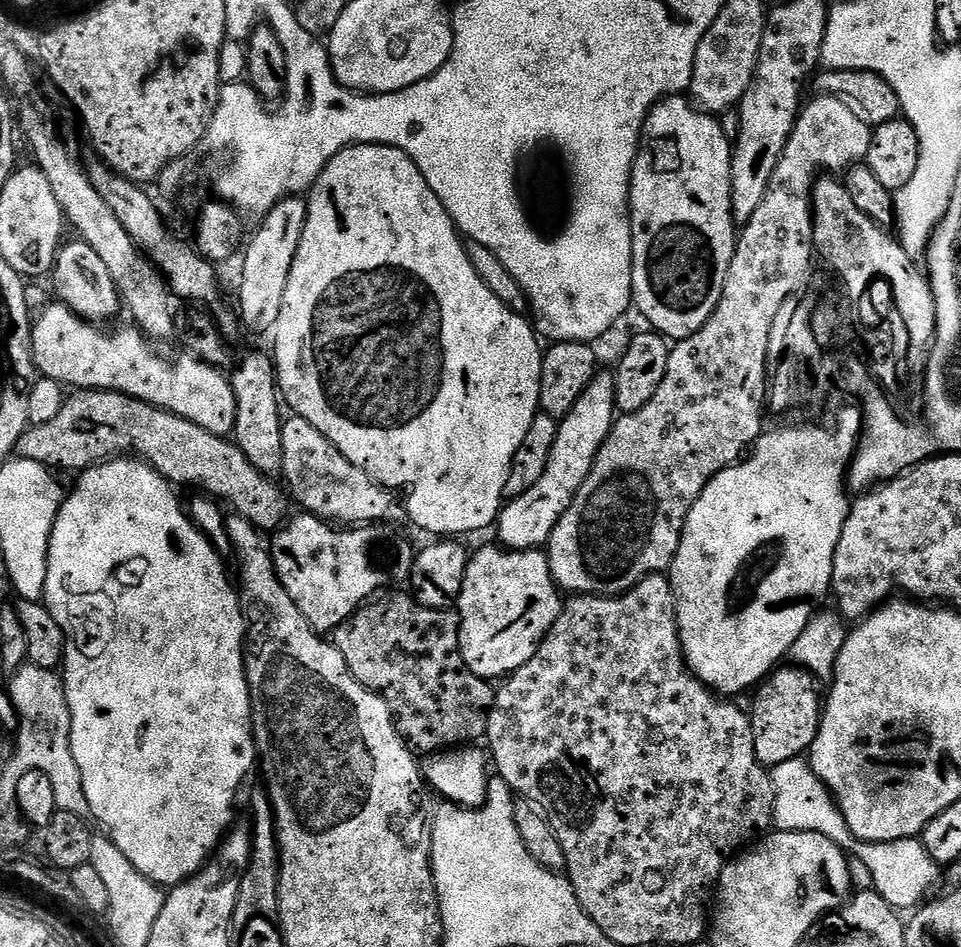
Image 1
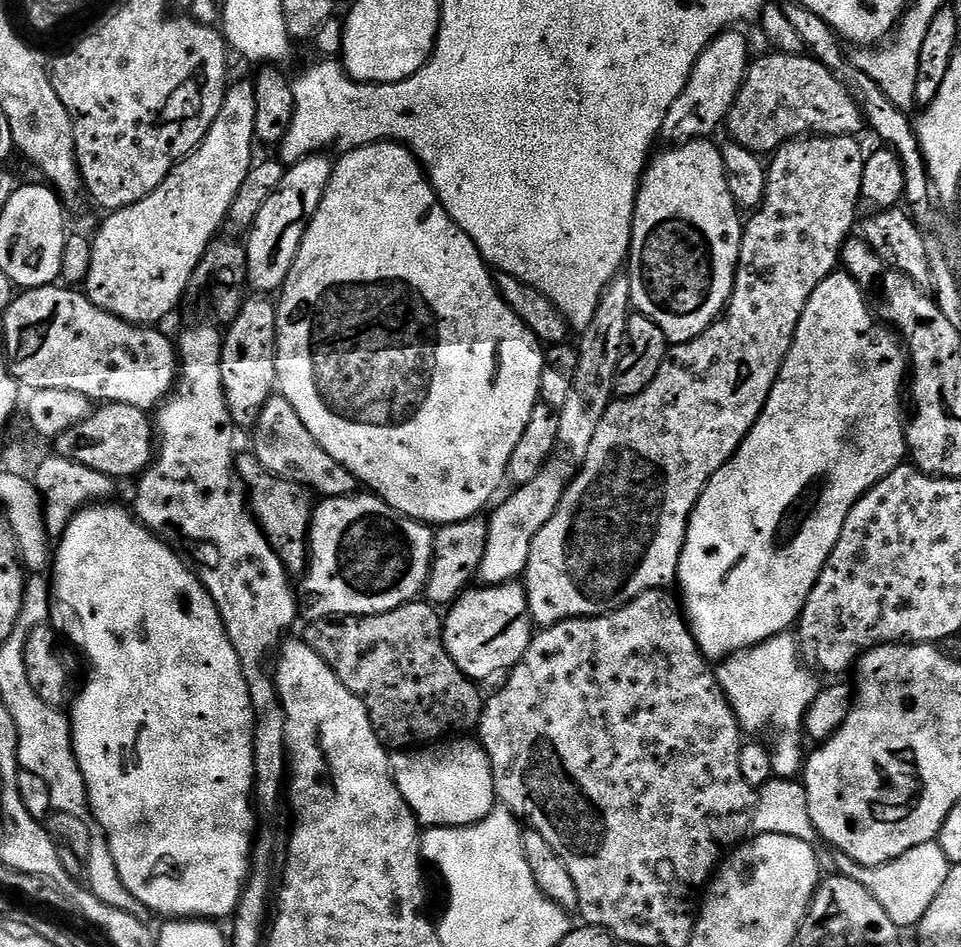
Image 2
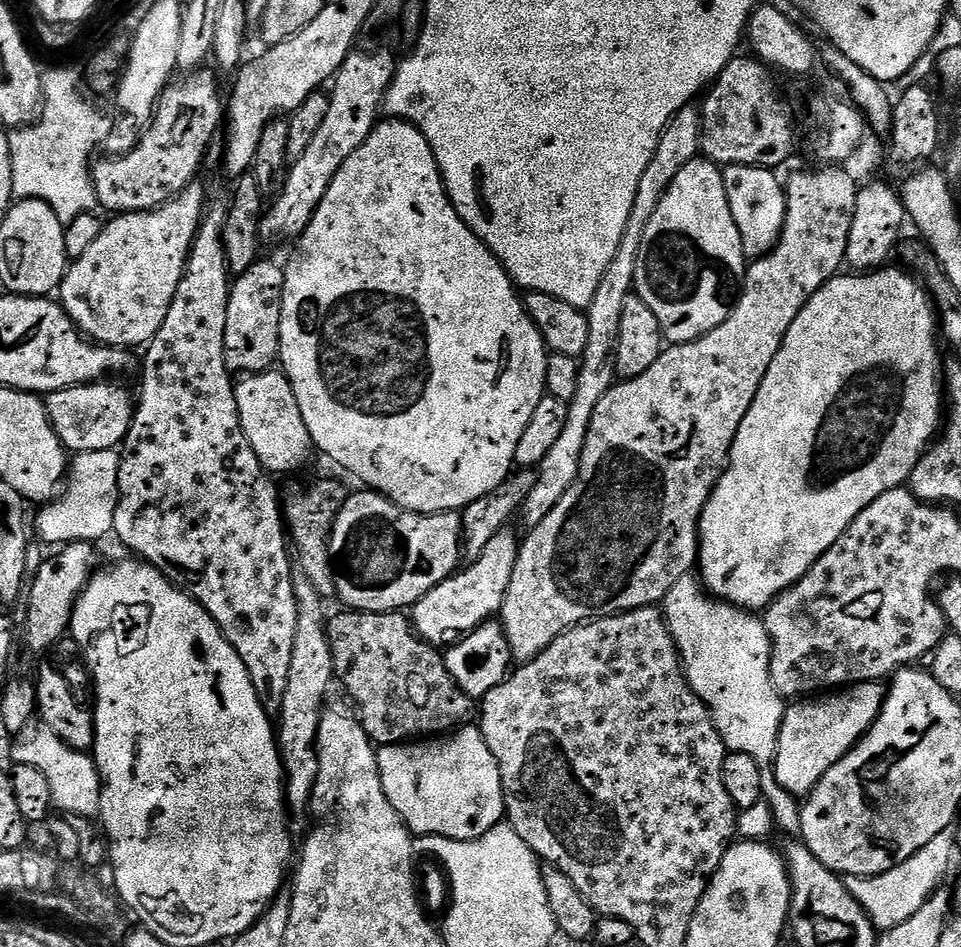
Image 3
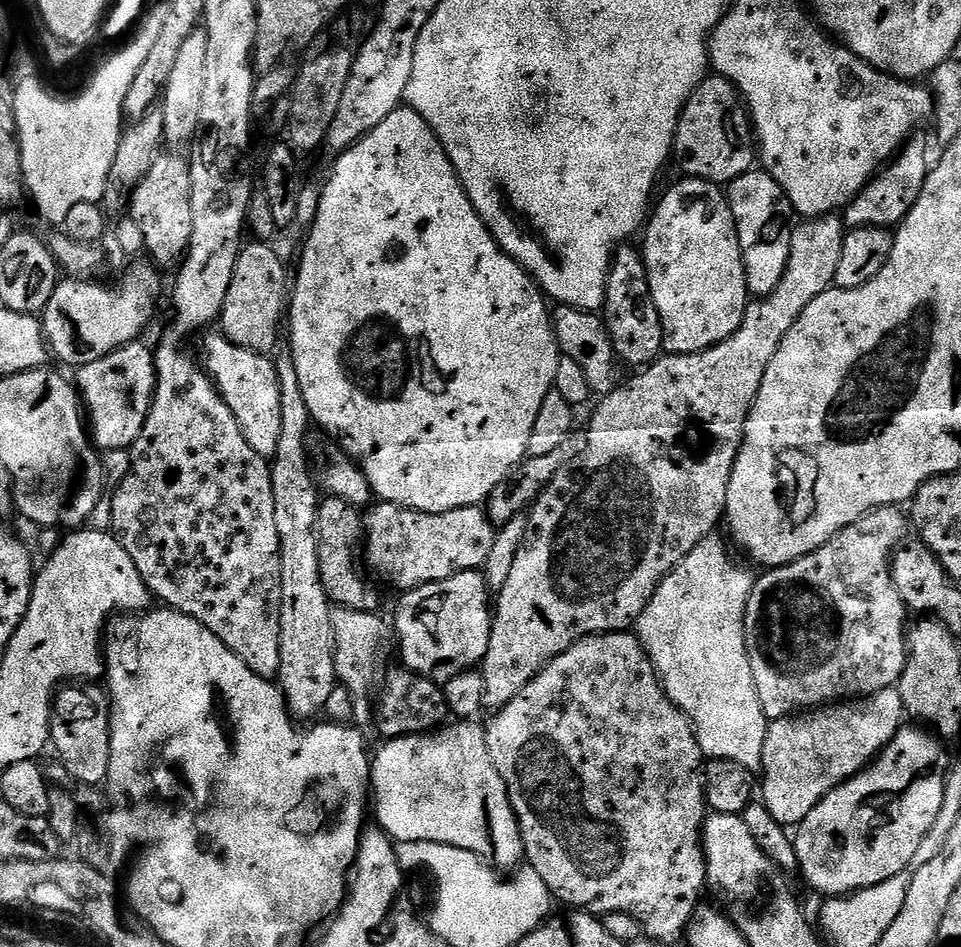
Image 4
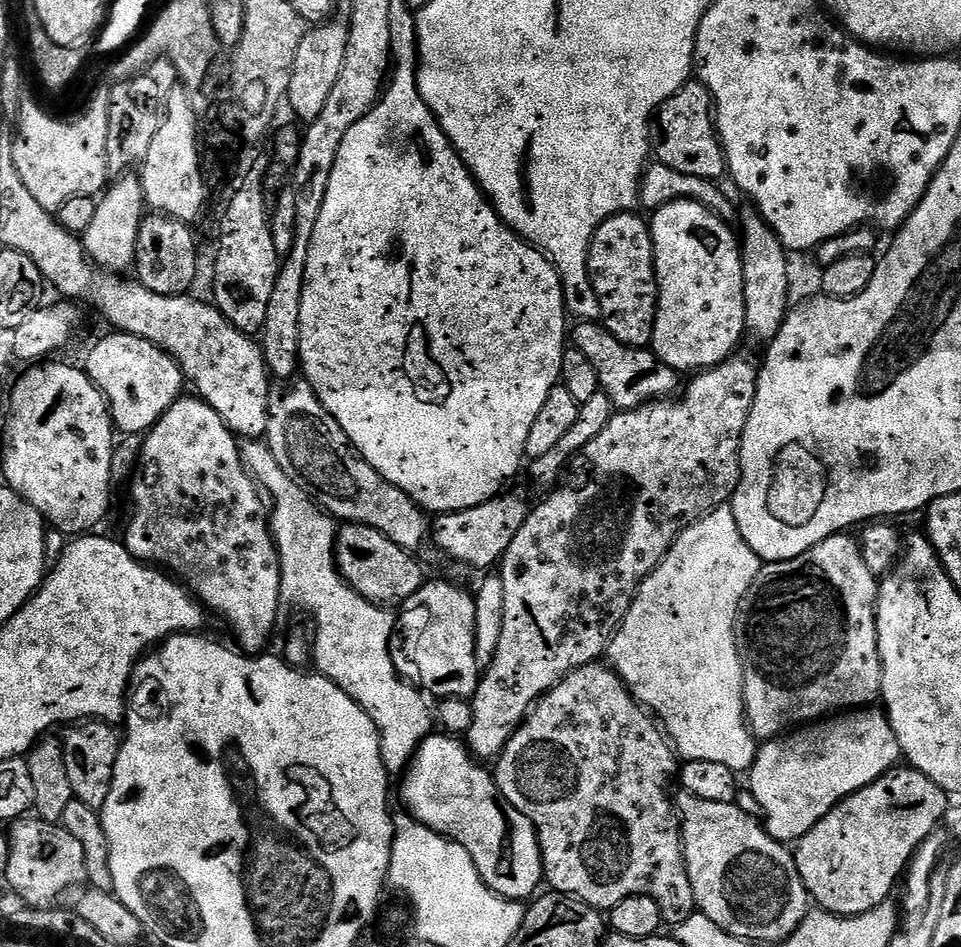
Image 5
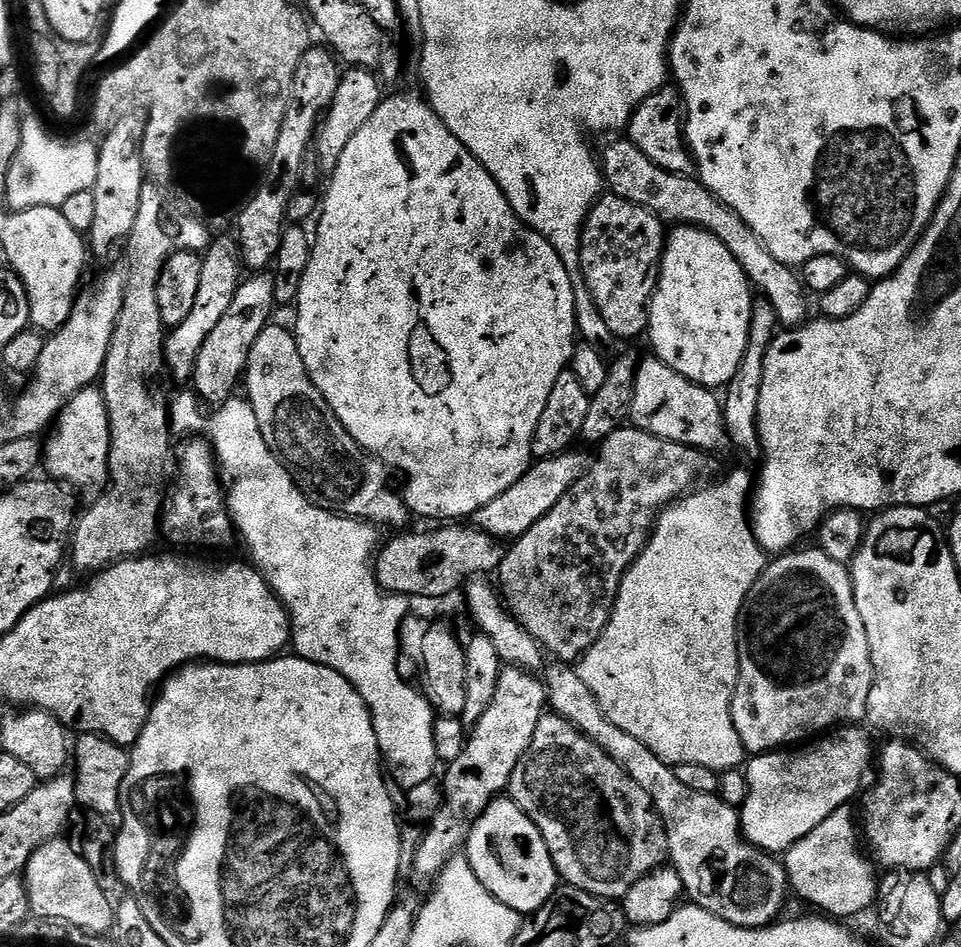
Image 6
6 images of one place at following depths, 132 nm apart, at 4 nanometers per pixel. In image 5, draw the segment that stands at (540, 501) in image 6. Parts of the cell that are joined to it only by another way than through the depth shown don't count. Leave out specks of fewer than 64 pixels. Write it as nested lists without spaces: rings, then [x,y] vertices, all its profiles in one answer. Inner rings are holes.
[[[505,490],[492,500],[482,502],[482,506],[474,506],[470,510],[446,512],[434,524],[434,540],[436,544],[452,560],[460,564],[469,564],[472,568],[488,568],[499,565],[503,560],[510,542],[514,542],[514,534],[522,530],[522,522],[526,522],[530,511],[530,503],[520,492]]]

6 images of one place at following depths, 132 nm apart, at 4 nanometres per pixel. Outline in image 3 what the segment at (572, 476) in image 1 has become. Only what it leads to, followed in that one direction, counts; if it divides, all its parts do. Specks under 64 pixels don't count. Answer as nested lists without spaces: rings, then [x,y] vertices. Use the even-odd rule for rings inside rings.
[[[512,530],[494,534],[494,538],[488,543],[486,550],[482,550],[480,557],[467,565],[468,569],[465,567],[463,570],[449,576],[441,584],[434,586],[434,590],[427,592],[418,603],[412,605],[410,619],[412,627],[416,629],[416,633],[427,644],[451,646],[461,636],[467,636],[468,633],[473,632],[479,624],[489,623],[499,613],[500,607],[504,605],[506,590],[510,590],[510,577],[514,575],[514,562],[518,562],[521,543],[521,537],[519,535],[516,537]]]

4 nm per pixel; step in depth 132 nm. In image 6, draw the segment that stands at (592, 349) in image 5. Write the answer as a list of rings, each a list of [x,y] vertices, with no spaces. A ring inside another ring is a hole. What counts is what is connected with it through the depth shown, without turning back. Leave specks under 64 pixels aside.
[[[654,354],[645,355],[636,371],[630,420],[643,432],[675,444],[685,444],[688,448],[698,448],[705,454],[713,454],[729,443],[721,397],[711,388],[682,378],[678,370],[666,366],[666,362]]]

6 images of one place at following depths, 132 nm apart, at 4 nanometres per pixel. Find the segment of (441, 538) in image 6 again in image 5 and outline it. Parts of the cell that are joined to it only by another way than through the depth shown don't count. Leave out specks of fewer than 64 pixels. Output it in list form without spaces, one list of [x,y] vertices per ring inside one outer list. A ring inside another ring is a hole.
[[[369,524],[339,525],[336,533],[336,569],[340,577],[362,598],[371,604],[393,606],[408,604],[412,595],[426,583],[424,568],[413,553],[406,551],[398,542],[390,542],[386,534],[374,530]]]

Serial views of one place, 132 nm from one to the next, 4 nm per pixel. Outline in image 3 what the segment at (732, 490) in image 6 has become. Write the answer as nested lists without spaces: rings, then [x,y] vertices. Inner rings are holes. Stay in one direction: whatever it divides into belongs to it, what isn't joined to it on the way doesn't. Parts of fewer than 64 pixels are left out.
[[[695,575],[684,576],[668,591],[662,601],[664,620],[668,624],[670,634],[674,638],[676,648],[680,651],[680,662],[684,666],[684,676],[688,684],[702,698],[704,705],[712,714],[712,721],[716,724],[718,734],[724,740],[724,747],[729,752],[750,754],[754,762],[762,770],[763,799],[772,808],[772,818],[777,829],[785,833],[785,837],[792,838],[798,832],[798,800],[783,788],[776,777],[776,747],[778,734],[782,726],[785,697],[774,686],[770,678],[770,658],[772,657],[772,640],[764,629],[763,619],[751,611],[727,604],[725,600],[718,600],[709,594],[703,583]]]

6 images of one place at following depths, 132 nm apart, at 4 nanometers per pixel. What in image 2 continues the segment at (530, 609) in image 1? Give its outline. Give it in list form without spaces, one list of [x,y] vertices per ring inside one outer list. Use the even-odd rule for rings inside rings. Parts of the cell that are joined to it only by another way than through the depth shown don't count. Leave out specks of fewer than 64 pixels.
[[[520,582],[469,587],[447,612],[443,617],[446,650],[458,670],[477,682],[511,670],[526,654],[534,635],[534,621],[528,613],[528,592]]]

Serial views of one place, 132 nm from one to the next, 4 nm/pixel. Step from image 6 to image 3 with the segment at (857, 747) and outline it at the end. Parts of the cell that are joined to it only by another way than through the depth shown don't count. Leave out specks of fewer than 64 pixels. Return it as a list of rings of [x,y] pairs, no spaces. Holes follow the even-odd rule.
[[[871,680],[789,703],[784,709],[774,765],[780,785],[794,797],[807,797],[826,770],[841,760],[868,733],[870,726],[874,726],[885,695],[885,685]]]

